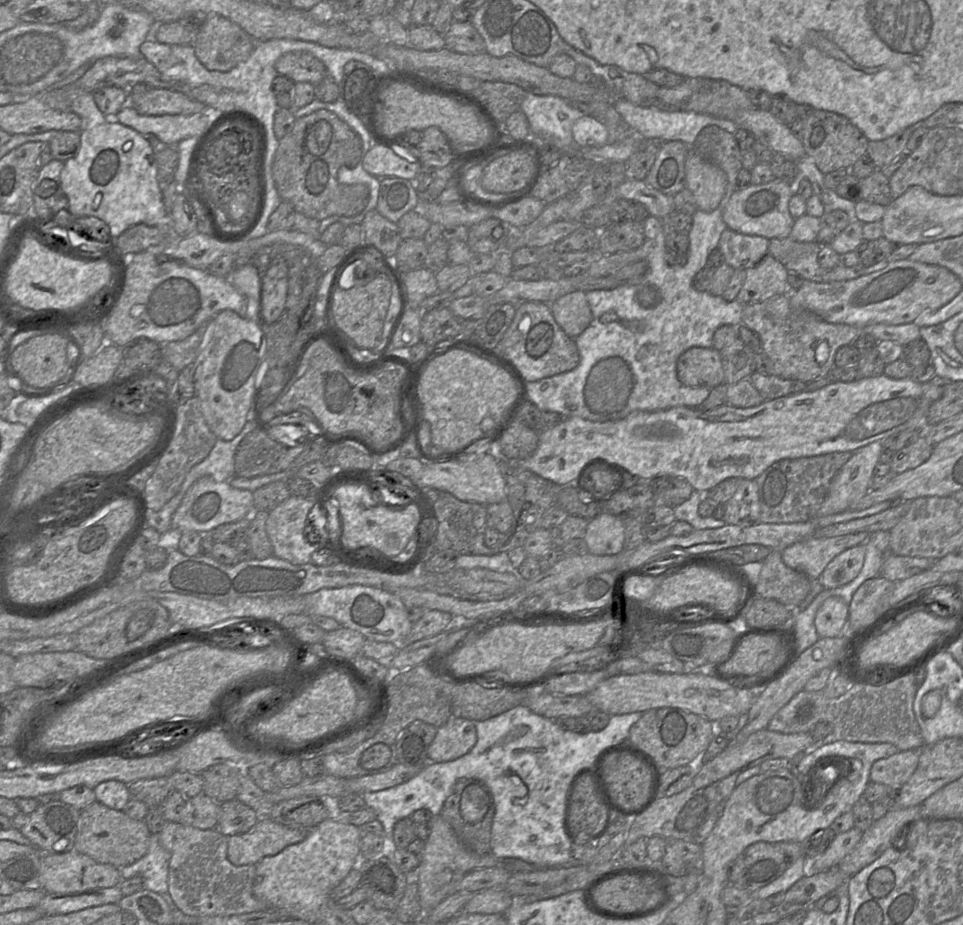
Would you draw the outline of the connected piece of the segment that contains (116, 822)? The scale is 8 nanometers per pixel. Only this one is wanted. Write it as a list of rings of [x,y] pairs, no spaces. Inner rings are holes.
[[[95,801],[80,811],[74,850],[89,856],[98,863],[123,868],[133,864],[147,853],[150,835],[152,834],[147,829],[144,820],[132,820],[121,810],[110,809]]]

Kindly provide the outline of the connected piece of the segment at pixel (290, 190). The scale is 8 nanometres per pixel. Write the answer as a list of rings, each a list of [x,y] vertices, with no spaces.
[[[319,109],[308,115],[297,117],[292,129],[283,138],[278,139],[278,147],[272,162],[272,177],[279,197],[284,202],[287,202],[290,205],[291,210],[295,212],[301,213],[317,221],[322,221],[330,217],[355,218],[361,214],[367,214],[363,213],[363,210],[365,209],[365,206],[369,200],[368,189],[362,184],[354,186],[341,185],[338,181],[338,170],[343,166],[355,167],[359,161],[362,162],[362,141],[359,135],[353,129],[351,129],[348,124],[341,120],[334,112],[326,109]]]

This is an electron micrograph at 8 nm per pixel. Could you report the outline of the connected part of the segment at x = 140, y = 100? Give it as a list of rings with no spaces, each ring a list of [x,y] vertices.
[[[149,89],[144,94],[130,95],[129,103],[139,114],[192,115],[200,113],[206,106],[183,93],[167,89]]]

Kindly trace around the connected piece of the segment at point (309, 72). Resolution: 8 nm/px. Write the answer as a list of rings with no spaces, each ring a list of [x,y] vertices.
[[[291,51],[282,55],[275,63],[280,76],[293,82],[318,84],[327,76],[325,64],[317,57],[305,51]]]

